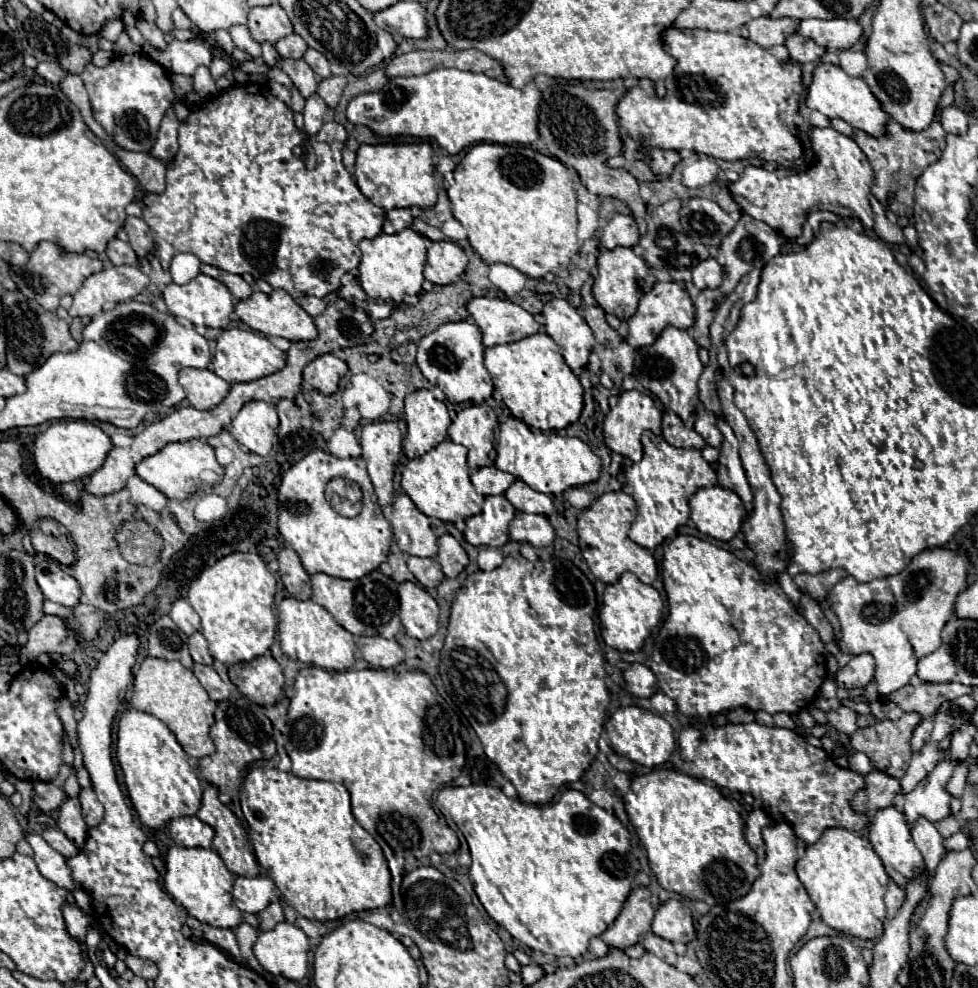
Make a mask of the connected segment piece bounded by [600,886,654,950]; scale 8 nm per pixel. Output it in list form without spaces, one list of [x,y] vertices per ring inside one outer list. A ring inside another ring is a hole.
[[[634,888],[628,900],[622,906],[620,916],[614,924],[600,936],[610,948],[626,950],[634,946],[650,932],[650,924],[654,918],[654,908],[650,904],[650,890],[648,888]]]

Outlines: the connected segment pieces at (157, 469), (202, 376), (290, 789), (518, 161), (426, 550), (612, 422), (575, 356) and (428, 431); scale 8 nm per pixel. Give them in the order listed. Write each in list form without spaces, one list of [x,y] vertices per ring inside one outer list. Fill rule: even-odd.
[[[188,440],[188,442],[172,442],[166,444],[160,452],[154,456],[144,458],[136,466],[136,474],[158,488],[162,494],[174,500],[184,500],[198,492],[202,486],[216,486],[224,478],[224,468],[218,464],[214,456],[214,448],[206,444],[206,440]]]
[[[182,368],[178,374],[182,388],[186,390],[186,398],[196,410],[210,410],[220,404],[230,384],[216,376],[212,370],[196,370],[196,368]]]
[[[252,768],[242,784],[242,812],[244,812],[244,818],[248,822],[248,838],[250,838],[250,844],[254,848],[254,854],[256,854],[256,860],[260,862],[260,866],[264,870],[268,870],[270,878],[274,880],[276,888],[282,892],[282,896],[286,898],[286,902],[304,918],[308,920],[318,920],[320,922],[326,922],[330,920],[338,920],[338,918],[344,918],[352,912],[360,912],[360,910],[372,910],[372,908],[382,908],[390,902],[392,894],[390,894],[390,870],[388,870],[388,862],[382,854],[382,848],[378,846],[378,842],[356,822],[356,818],[352,816],[351,799],[350,794],[344,785],[334,782],[324,782],[324,780],[308,780],[304,778],[298,778],[294,774],[288,774],[288,772],[280,772],[278,768]]]
[[[482,142],[482,144],[476,144],[476,146],[472,146],[472,150],[464,156],[464,160],[456,166],[456,170],[454,170],[454,186],[450,186],[448,188],[448,196],[450,196],[450,202],[452,202],[452,214],[454,214],[454,218],[466,228],[466,232],[468,232],[468,240],[470,240],[470,246],[482,256],[482,260],[486,262],[486,264],[496,264],[496,262],[502,262],[502,264],[510,264],[510,266],[514,266],[514,268],[518,268],[522,274],[526,274],[526,276],[530,276],[530,278],[542,278],[542,276],[546,276],[546,274],[555,274],[558,275],[560,272],[564,272],[564,270],[572,271],[572,283],[583,283],[585,282],[591,275],[590,274],[580,274],[580,272],[589,272],[596,267],[597,258],[600,253],[600,237],[603,232],[603,227],[608,220],[612,218],[612,215],[617,213],[626,214],[624,210],[618,210],[616,206],[610,206],[610,200],[600,200],[600,206],[598,206],[598,198],[612,198],[612,197],[599,197],[593,194],[590,194],[586,187],[582,185],[579,180],[578,174],[572,168],[566,168],[564,164],[560,164],[558,160],[554,160],[554,158],[550,158],[550,156],[544,156],[544,154],[540,154],[540,152],[536,152],[536,150],[532,150],[532,148],[528,148],[528,146],[502,146],[502,144],[486,144],[486,142]],[[578,204],[588,204],[596,214],[598,214],[598,230],[596,230],[596,234],[594,236],[590,236],[590,238],[586,238],[584,242],[580,242],[580,238],[578,238]]]
[[[406,494],[394,500],[390,522],[398,548],[410,556],[434,558],[438,552],[436,540],[446,534],[444,522],[424,516]]]
[[[638,390],[622,392],[618,402],[612,406],[612,410],[604,418],[604,428],[602,428],[604,442],[612,452],[622,454],[622,456],[630,458],[632,462],[638,462],[642,458],[642,444],[640,444],[642,432],[652,430],[652,432],[660,434],[660,422],[662,422],[660,418],[662,418],[662,412],[656,408],[654,400],[648,394],[642,394]]]
[[[552,298],[542,310],[546,334],[560,346],[562,356],[574,374],[580,374],[588,366],[588,356],[594,346],[590,326],[562,298]]]
[[[416,390],[406,396],[406,458],[418,458],[448,438],[450,416],[446,404],[436,400],[430,390]]]

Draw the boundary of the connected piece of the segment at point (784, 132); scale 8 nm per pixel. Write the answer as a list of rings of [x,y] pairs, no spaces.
[[[668,28],[662,40],[664,50],[678,60],[676,72],[666,78],[666,96],[658,98],[654,84],[648,79],[642,79],[638,86],[626,90],[626,94],[616,104],[618,126],[634,142],[640,142],[648,148],[664,148],[676,152],[692,150],[696,154],[706,154],[728,162],[744,158],[792,162],[802,156],[802,146],[794,134],[794,116],[798,112],[798,100],[802,96],[802,74],[796,64],[776,60],[764,48],[734,32],[684,32],[678,28]]]

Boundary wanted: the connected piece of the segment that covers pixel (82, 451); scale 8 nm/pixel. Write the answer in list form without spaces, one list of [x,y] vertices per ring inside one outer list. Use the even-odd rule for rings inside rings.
[[[58,420],[52,422],[46,432],[36,436],[32,454],[38,472],[50,482],[62,484],[96,472],[104,464],[110,448],[112,448],[110,438],[96,424],[86,420]]]

